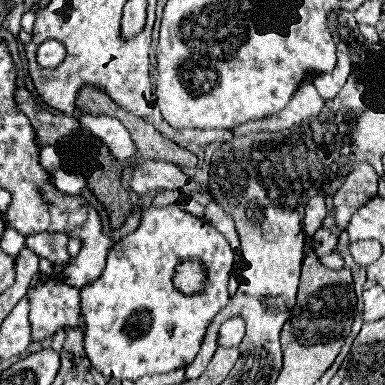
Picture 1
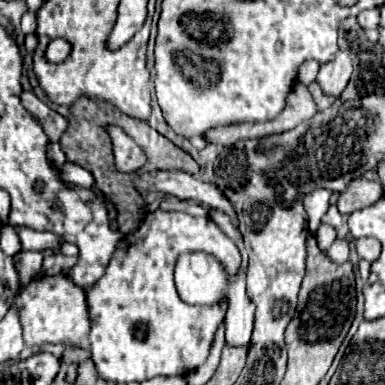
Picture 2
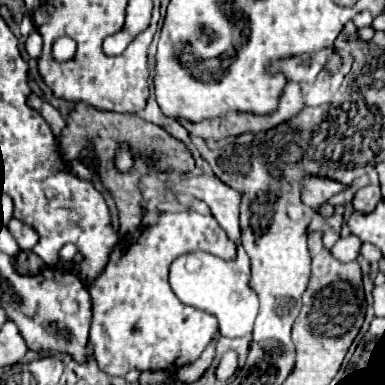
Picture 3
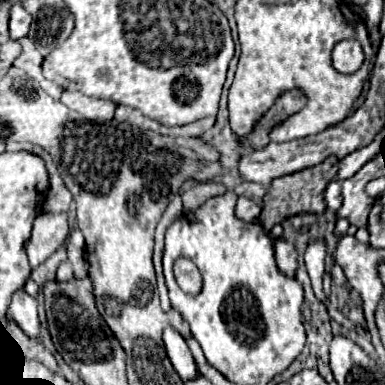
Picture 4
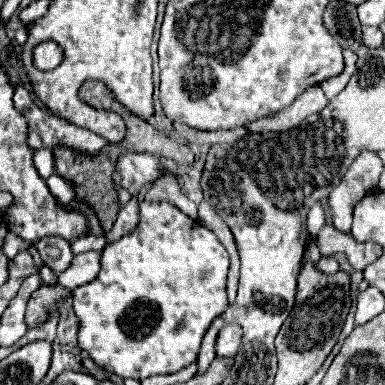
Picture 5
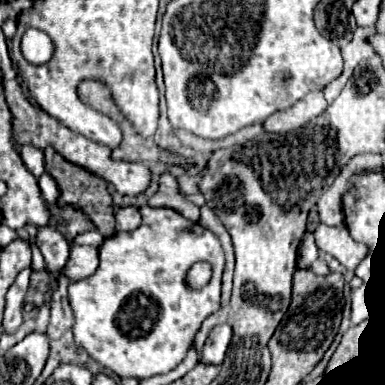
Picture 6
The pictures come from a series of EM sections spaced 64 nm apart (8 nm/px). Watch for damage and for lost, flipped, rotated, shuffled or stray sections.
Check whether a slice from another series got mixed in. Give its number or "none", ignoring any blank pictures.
none

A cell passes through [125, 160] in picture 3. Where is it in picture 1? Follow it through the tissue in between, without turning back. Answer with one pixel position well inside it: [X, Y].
[85, 16]

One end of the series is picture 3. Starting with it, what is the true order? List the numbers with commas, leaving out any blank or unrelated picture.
3, 2, 1, 5, 6, 4

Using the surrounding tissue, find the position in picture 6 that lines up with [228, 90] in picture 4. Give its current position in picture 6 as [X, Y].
[158, 92]

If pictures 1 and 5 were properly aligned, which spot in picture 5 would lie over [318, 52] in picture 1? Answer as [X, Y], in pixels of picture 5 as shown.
[322, 52]

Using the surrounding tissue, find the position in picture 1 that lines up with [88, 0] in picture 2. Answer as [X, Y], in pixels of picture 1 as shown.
[89, 2]

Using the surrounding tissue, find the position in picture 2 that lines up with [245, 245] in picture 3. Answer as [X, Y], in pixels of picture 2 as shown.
[248, 245]

